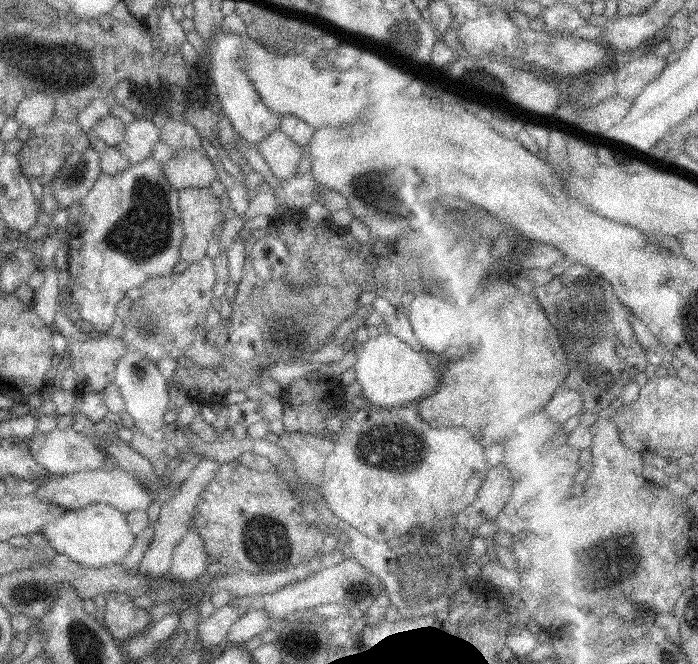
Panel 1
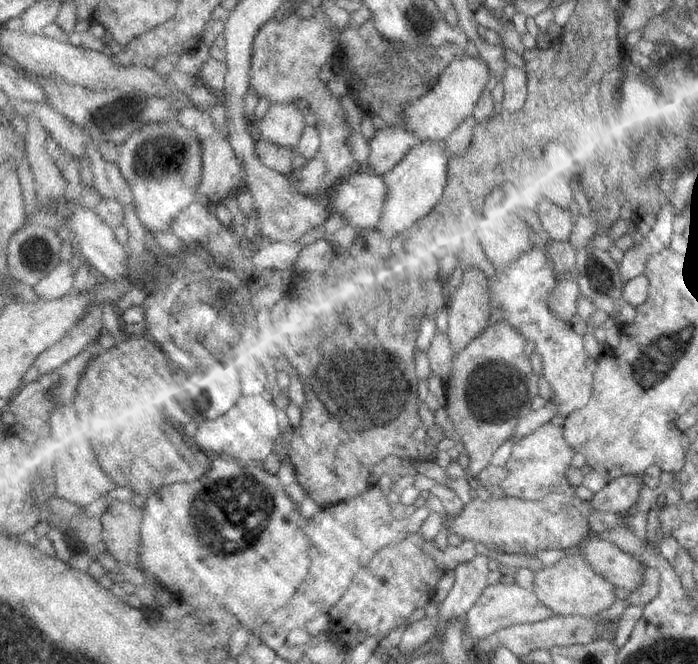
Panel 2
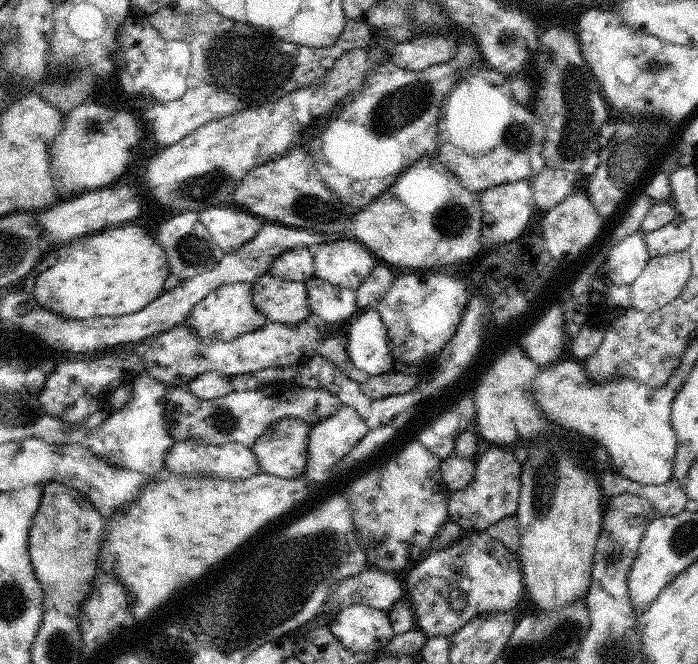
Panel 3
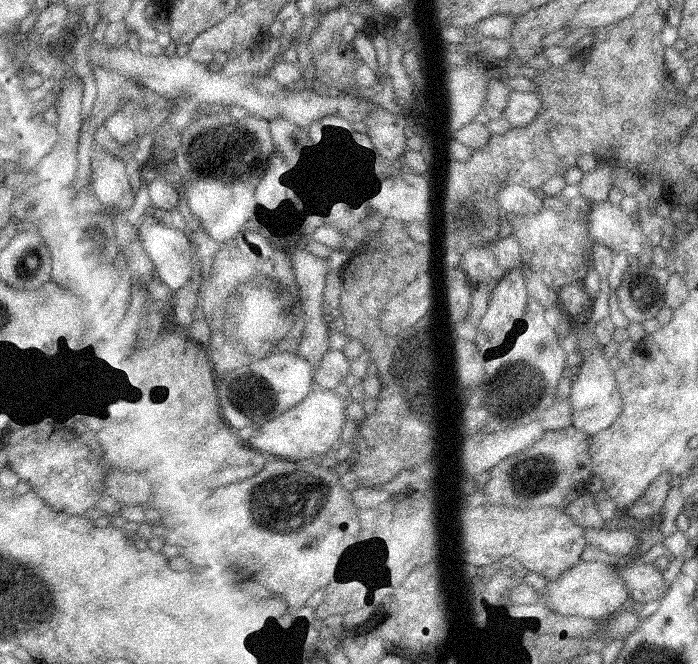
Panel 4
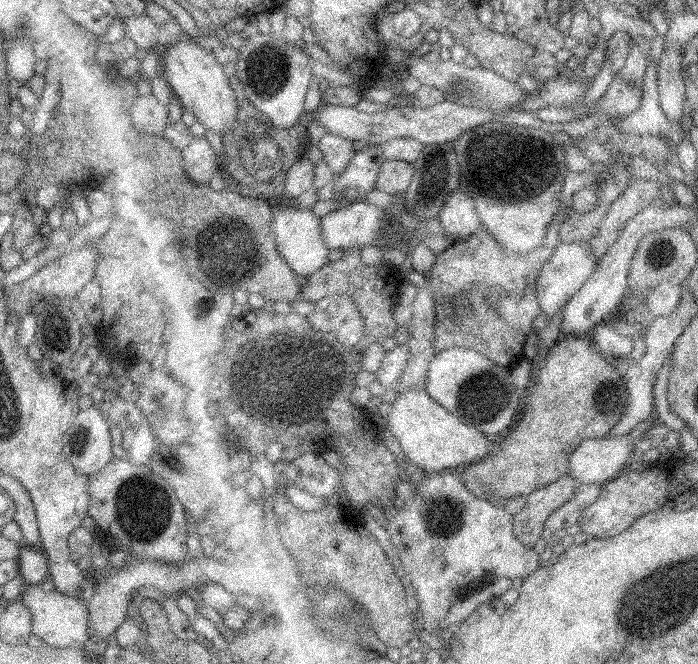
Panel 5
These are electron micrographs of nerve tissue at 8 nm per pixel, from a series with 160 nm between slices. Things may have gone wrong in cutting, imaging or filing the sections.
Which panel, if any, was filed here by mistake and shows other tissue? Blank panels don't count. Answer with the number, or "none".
3

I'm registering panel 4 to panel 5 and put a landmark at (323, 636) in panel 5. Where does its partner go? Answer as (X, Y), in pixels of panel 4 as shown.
(413, 603)

